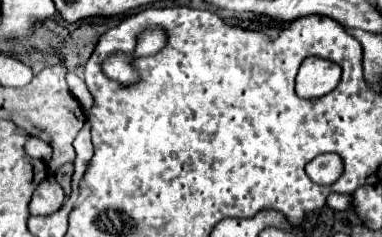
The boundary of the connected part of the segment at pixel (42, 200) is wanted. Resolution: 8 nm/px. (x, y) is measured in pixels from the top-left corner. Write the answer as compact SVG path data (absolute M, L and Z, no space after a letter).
M49 175L33 191L33 197L29 203L31 215L51 215L63 205L63 199L65 199L65 193L61 185L55 181L53 175Z

